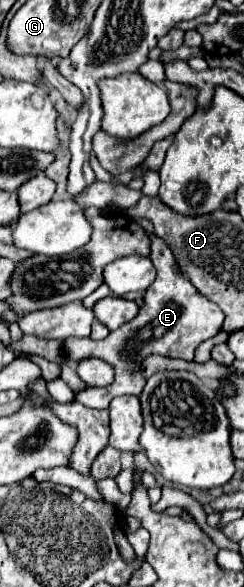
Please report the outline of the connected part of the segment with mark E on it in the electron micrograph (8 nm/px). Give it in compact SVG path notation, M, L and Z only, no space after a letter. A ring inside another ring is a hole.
M148 235L148 237L152 241L150 259L158 275L156 275L156 281L148 287L144 305L140 307L134 321L128 321L122 327L110 331L108 337L100 341L94 341L90 337L84 337L84 339L70 337L64 341L66 355L72 361L80 361L84 357L100 357L108 361L110 365L114 365L116 379L112 383L112 399L118 395L138 395L142 391L146 381L134 371L138 369L144 357L158 353L158 355L180 357L186 361L192 361L198 345L214 337L220 331L222 321L224 321L222 309L216 303L208 301L204 295L200 295L196 287L176 269L176 261L172 257L172 251L168 249L168 243L156 235Z

